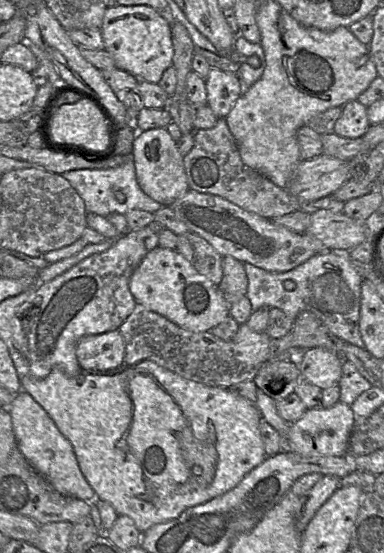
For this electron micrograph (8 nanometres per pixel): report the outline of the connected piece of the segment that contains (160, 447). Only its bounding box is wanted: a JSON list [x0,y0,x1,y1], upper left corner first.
[20,361,266,533]

